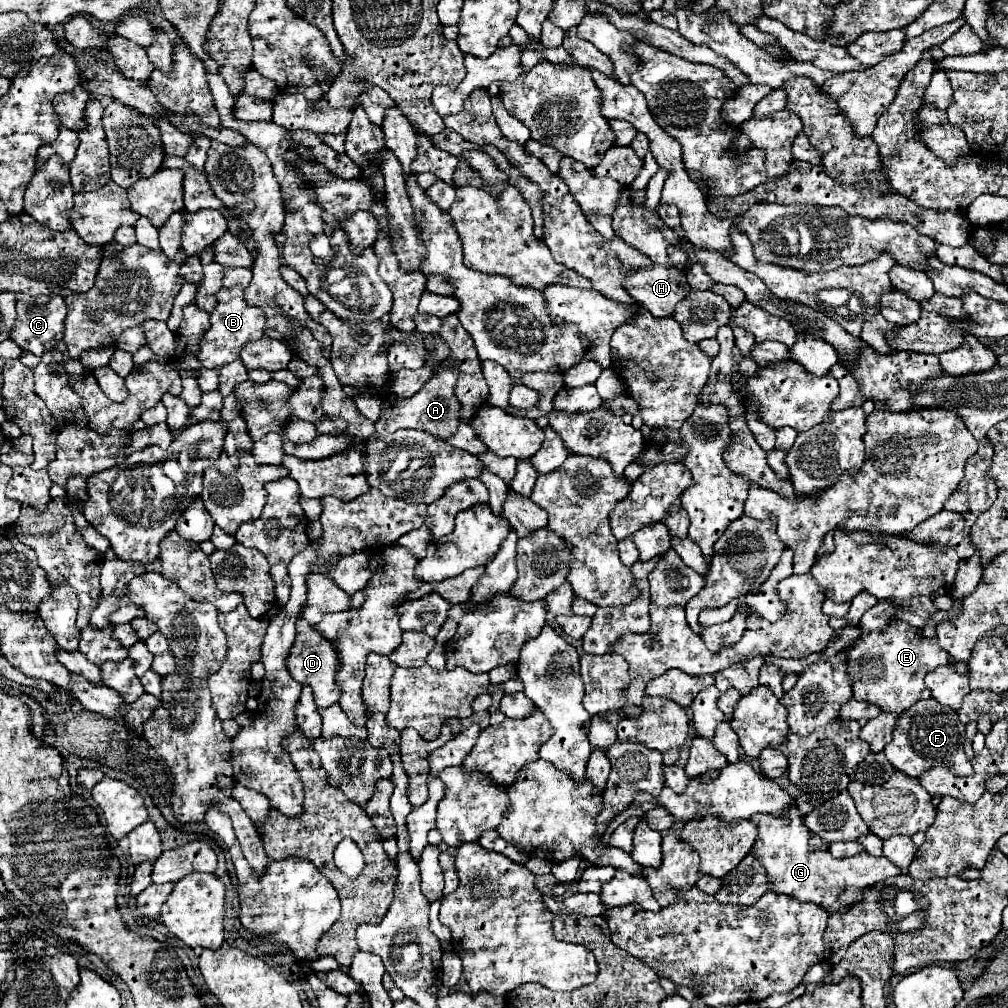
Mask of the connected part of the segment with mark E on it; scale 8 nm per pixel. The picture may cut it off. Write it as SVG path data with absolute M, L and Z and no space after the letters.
M894 620L890 622L890 626L882 632L870 632L862 638L856 640L856 644L852 646L852 650L848 652L848 674L852 680L852 690L854 690L854 698L856 700L866 700L872 702L876 706L880 706L882 710L898 710L904 712L910 706L914 706L918 700L930 698L930 690L924 684L924 676L932 670L936 670L938 666L946 666L948 664L948 654L946 650L942 650L938 646L936 638L924 638L920 630L910 628L910 624Z

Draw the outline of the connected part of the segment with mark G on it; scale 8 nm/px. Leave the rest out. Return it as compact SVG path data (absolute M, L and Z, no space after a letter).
M794 802L778 816L754 814L750 822L758 826L758 840L754 844L754 852L768 874L768 890L774 894L794 896L802 902L816 902L818 906L828 910L828 914L848 910L850 906L862 902L864 888L872 888L876 882L902 874L898 866L894 866L884 856L874 858L862 852L852 858L834 858L828 848L810 846L810 832L802 824L802 814Z

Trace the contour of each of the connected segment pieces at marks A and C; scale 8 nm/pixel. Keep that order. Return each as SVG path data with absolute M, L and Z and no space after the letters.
M450 362L450 366L432 376L416 396L408 400L388 396L382 404L382 416L376 422L376 430L396 432L400 428L414 428L414 430L424 430L436 438L450 436L460 426L460 404L454 396L456 378L458 378L458 368L454 366L454 362Z
M18 294L18 318L16 326L10 334L10 338L22 346L22 350L32 352L34 356L42 356L46 350L52 350L62 342L64 336L64 320L66 320L66 304L64 298L58 294L48 296L30 296L30 294Z

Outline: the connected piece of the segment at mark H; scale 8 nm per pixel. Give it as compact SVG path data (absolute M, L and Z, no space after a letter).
M654 264L650 270L638 270L638 274L626 278L626 290L640 306L662 318L674 314L676 304L690 292L690 284L684 272Z

